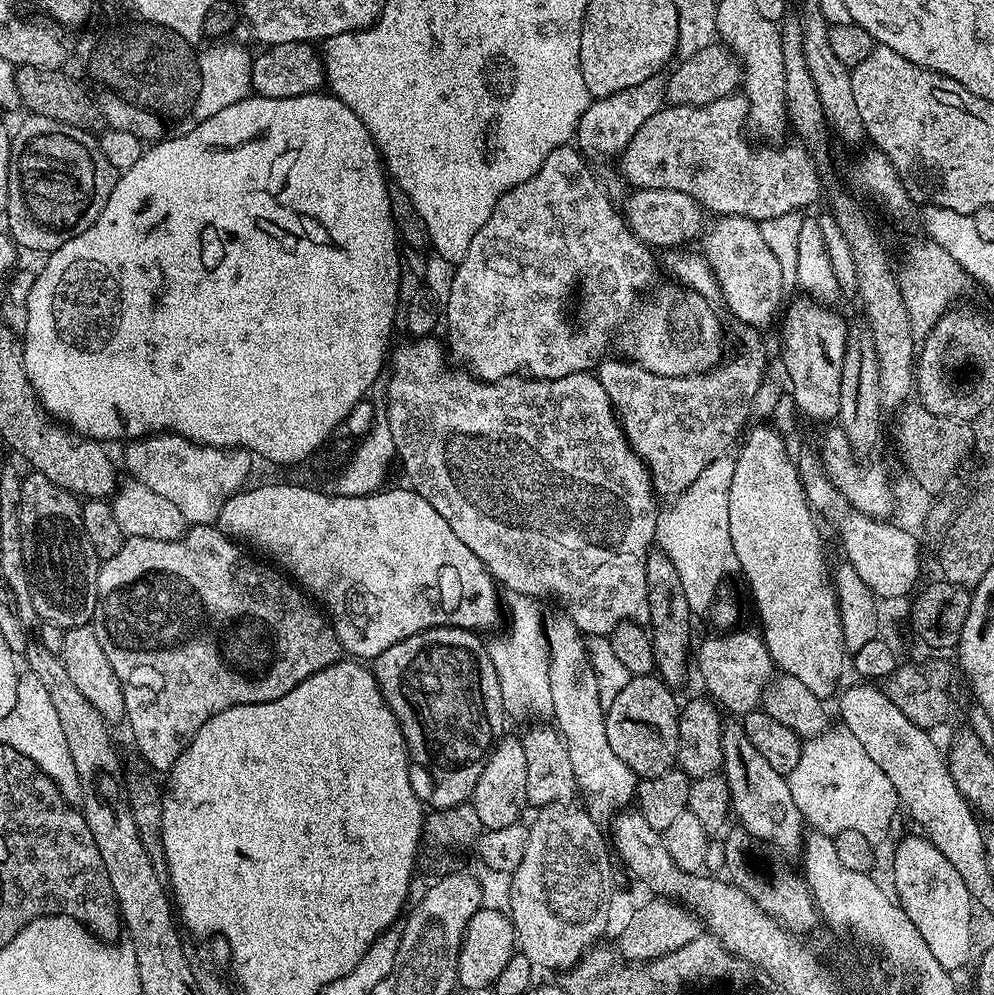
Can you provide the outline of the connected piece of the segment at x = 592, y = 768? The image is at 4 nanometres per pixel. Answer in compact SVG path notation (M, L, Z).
M563 614L549 615L544 622L544 633L548 639L551 719L568 747L570 766L574 766L572 778L575 787L584 791L586 811L597 824L604 826L618 810L627 809L633 803L638 777L626 762L622 762L622 758L618 758L618 754L614 754L610 738L606 738L606 710L598 698L598 678L588 658L584 633L569 616Z

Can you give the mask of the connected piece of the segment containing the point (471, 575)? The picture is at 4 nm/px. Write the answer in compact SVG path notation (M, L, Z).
M260 484L257 488L245 487L235 492L222 506L222 514L218 521L221 532L232 537L237 542L253 540L260 548L268 548L272 556L276 556L277 565L284 564L283 571L290 574L293 581L298 582L301 589L306 590L309 597L314 598L317 605L322 606L325 613L330 614L332 629L340 636L340 646L345 653L369 652L375 654L386 650L389 644L402 642L405 636L418 634L422 628L466 628L469 630L481 630L480 628L492 628L496 620L502 616L502 596L495 592L494 581L486 571L483 562L450 530L450 522L422 498L422 494L405 490L405 492L386 492L379 490L372 495L362 497L342 497L329 494L327 491L308 492L304 484Z

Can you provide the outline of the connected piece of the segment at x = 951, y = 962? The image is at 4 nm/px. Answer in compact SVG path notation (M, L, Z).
M923 834L906 837L892 856L892 884L895 899L930 946L930 954L946 969L962 967L972 956L974 901L966 882L962 882L962 874L950 866L946 854Z

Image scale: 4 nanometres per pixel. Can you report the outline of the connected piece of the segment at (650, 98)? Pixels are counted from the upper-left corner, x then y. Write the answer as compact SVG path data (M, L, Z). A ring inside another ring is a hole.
M654 75L646 78L646 82L638 86L630 86L630 90L622 90L613 96L593 99L576 127L574 144L580 149L580 155L592 162L615 161L620 153L626 150L630 138L634 138L642 122L646 122L650 114L665 107L664 85L665 81L659 75Z

